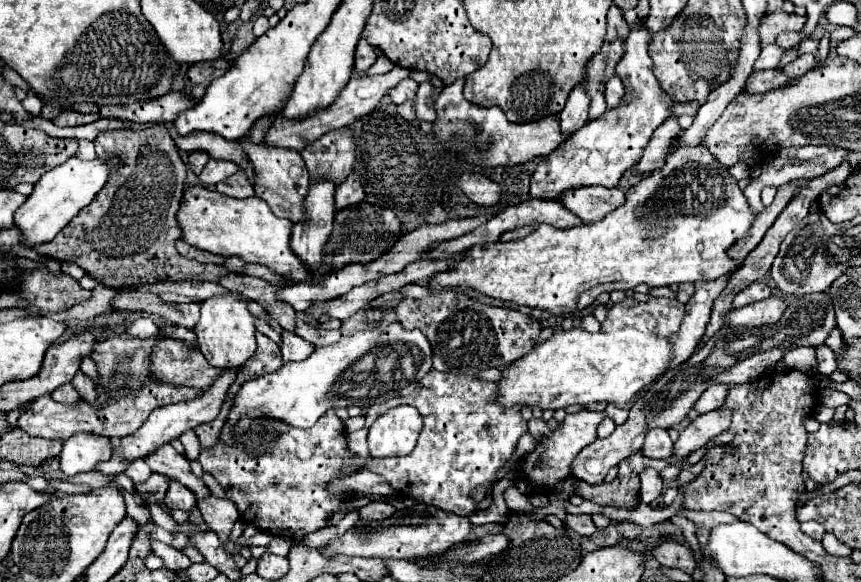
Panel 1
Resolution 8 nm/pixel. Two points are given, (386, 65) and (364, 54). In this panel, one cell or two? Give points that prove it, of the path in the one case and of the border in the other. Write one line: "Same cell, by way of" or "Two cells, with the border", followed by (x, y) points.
Two cells, with the border (365, 75), (366, 72), (373, 66), (373, 63), (375, 63), (378, 56)

